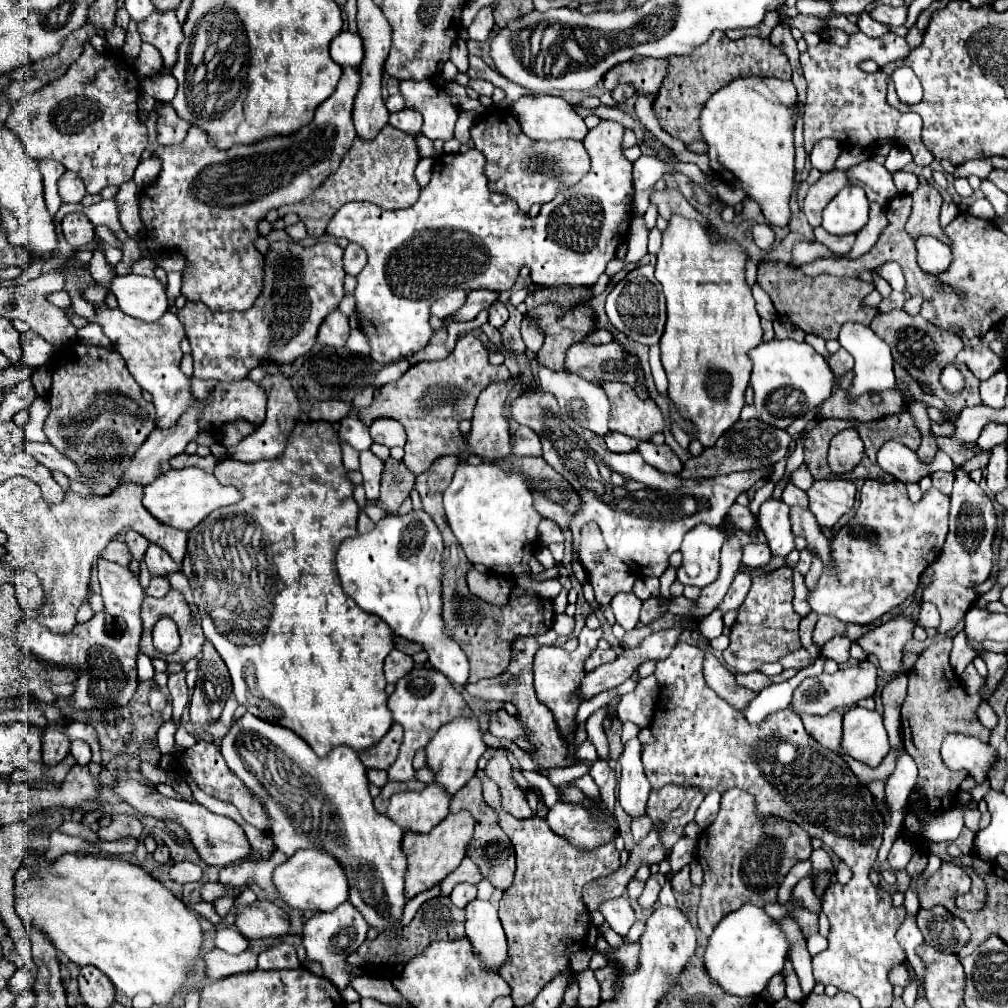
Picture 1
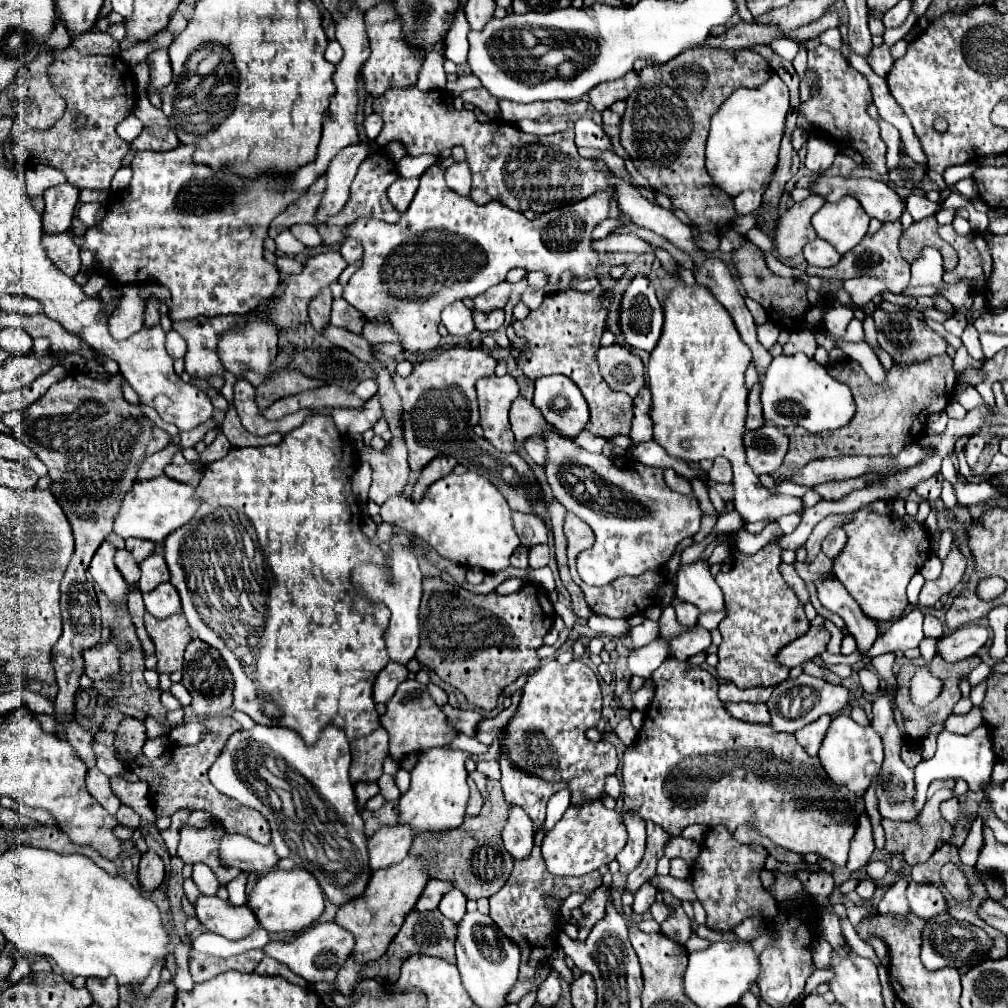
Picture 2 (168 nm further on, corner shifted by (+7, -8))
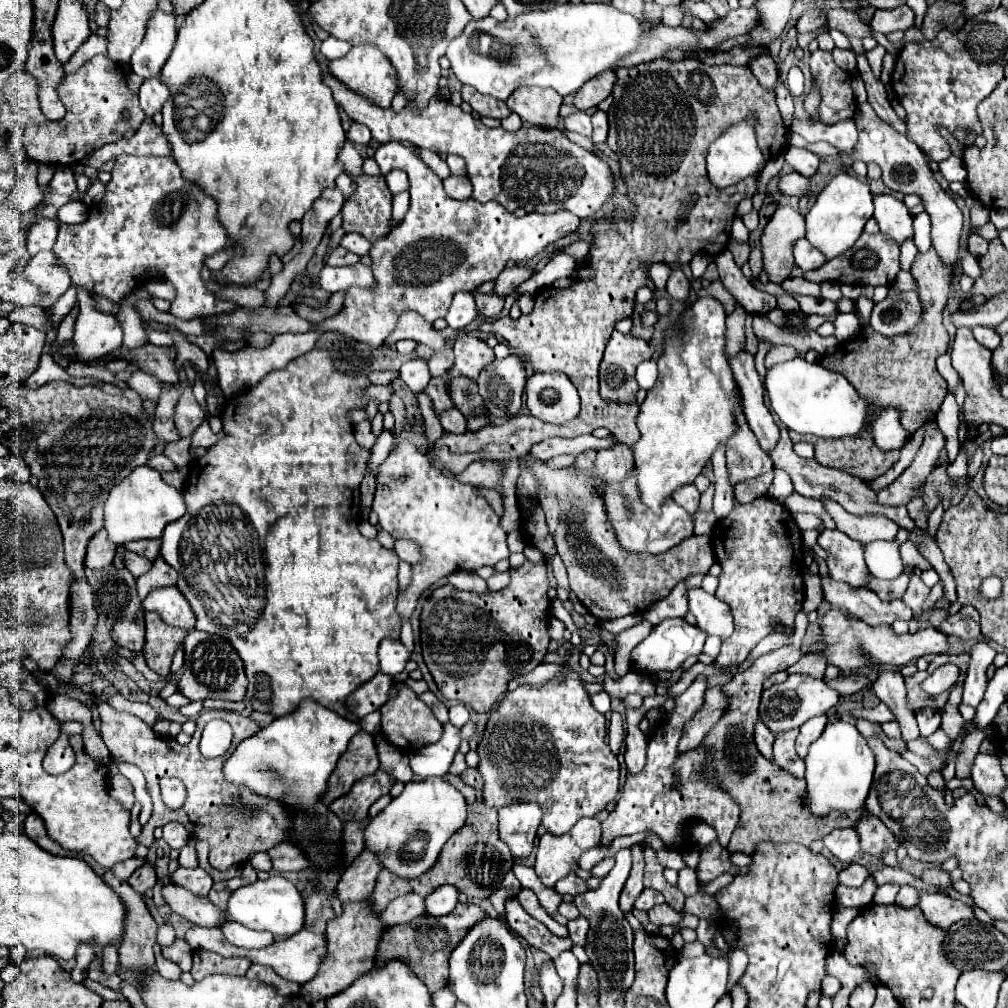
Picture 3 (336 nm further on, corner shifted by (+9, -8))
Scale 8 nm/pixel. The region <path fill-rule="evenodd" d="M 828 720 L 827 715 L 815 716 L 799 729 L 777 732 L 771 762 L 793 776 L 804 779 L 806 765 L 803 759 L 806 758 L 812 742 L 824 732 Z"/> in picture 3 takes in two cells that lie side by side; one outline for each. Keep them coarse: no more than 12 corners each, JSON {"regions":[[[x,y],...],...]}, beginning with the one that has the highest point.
{"regions":[[[827,715],[815,716],[799,728],[795,751],[806,758],[812,742],[824,732]],[[799,729],[777,732],[771,762],[804,779],[806,765],[795,751]]]}

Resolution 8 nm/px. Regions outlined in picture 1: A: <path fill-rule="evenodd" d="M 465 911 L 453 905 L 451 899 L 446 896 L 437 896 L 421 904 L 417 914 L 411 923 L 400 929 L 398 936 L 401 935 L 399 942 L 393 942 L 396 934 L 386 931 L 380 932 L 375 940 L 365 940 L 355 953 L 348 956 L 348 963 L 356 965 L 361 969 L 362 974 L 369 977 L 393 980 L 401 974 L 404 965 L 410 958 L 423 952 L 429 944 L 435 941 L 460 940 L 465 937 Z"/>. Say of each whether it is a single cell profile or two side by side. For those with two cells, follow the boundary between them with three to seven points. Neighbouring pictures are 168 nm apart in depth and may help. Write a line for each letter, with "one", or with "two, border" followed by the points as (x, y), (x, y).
A: one

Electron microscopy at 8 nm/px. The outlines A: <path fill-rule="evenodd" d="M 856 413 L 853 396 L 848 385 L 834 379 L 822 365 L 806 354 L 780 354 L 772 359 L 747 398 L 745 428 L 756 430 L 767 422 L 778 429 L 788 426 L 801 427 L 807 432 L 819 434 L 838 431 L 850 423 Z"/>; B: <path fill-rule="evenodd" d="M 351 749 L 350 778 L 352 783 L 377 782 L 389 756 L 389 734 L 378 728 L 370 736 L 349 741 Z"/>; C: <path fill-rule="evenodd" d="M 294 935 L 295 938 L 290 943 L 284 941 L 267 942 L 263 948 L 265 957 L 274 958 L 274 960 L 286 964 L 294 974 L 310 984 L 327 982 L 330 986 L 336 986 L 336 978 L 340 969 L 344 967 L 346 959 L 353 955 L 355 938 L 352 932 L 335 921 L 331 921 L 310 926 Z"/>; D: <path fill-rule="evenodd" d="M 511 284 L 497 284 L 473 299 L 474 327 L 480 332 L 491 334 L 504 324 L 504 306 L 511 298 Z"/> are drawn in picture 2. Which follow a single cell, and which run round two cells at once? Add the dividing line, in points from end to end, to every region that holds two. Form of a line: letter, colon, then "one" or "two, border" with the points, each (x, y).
A: two, border (758, 382), (758, 398), (761, 405), (761, 413), (766, 421)
B: one
C: one
D: two, border (502, 309), (497, 308), (488, 312), (474, 311)

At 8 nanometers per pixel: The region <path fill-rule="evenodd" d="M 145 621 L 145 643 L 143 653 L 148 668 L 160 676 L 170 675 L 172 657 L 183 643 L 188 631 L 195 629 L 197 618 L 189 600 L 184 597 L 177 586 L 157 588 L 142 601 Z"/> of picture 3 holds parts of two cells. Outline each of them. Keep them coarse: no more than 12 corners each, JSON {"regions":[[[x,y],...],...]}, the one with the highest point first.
{"regions":[[[177,586],[142,601],[170,626],[195,629],[197,618]],[[145,611],[143,653],[148,668],[170,675],[188,630]]]}

